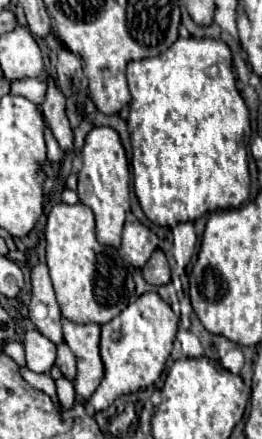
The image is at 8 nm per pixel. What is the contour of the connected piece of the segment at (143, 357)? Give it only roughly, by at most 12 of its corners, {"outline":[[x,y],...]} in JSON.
{"outline":[[144,293],[102,325],[90,405],[154,385],[178,317]]}

